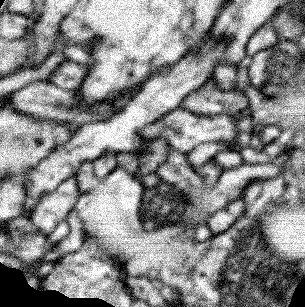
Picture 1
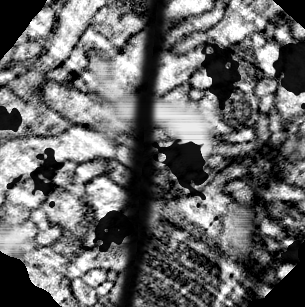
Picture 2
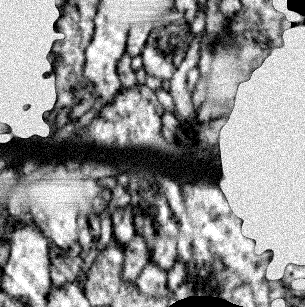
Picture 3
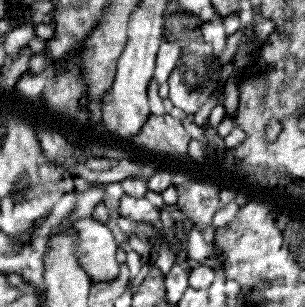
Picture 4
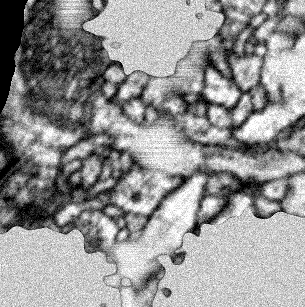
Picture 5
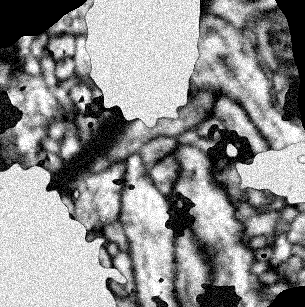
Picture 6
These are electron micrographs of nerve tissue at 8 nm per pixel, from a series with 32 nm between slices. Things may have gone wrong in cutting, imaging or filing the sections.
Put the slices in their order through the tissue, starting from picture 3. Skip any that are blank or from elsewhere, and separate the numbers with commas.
3, 4, 6, 5, 2, 1

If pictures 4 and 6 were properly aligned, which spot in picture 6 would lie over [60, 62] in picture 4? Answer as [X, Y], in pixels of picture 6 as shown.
[232, 249]

